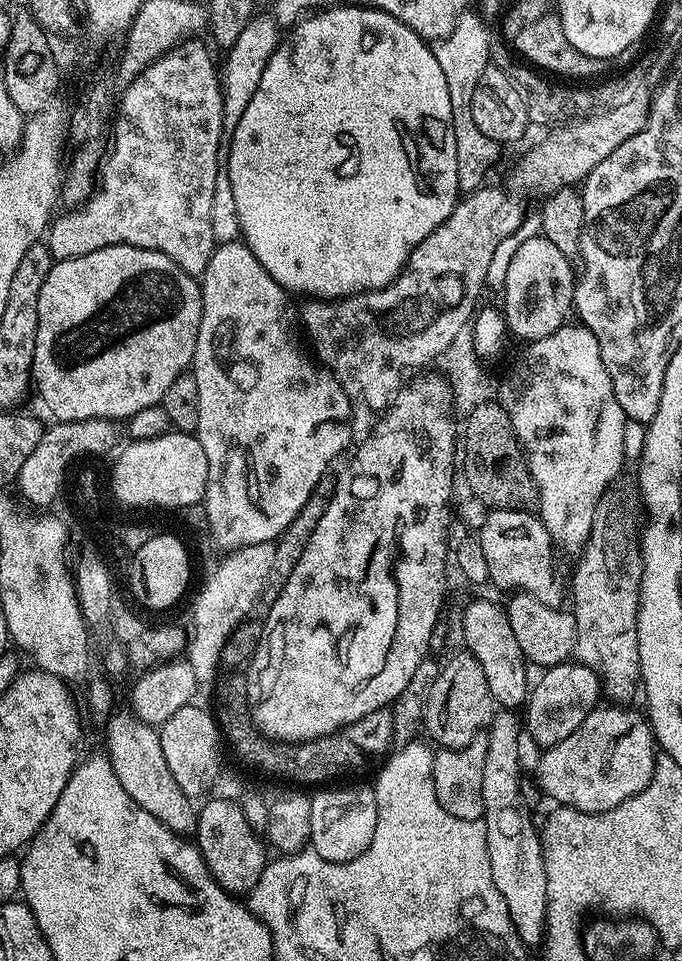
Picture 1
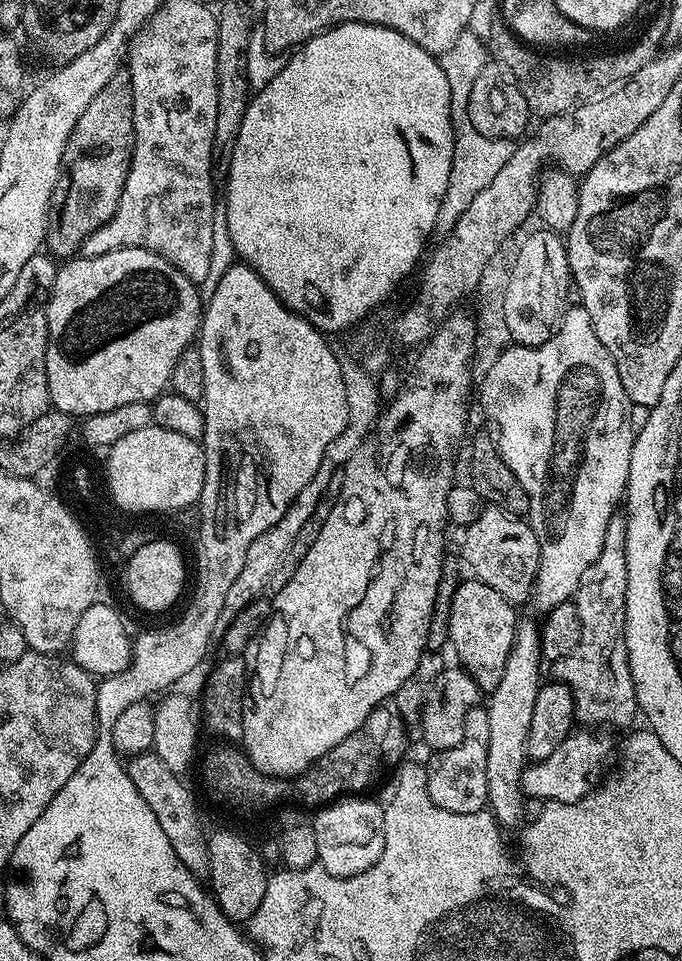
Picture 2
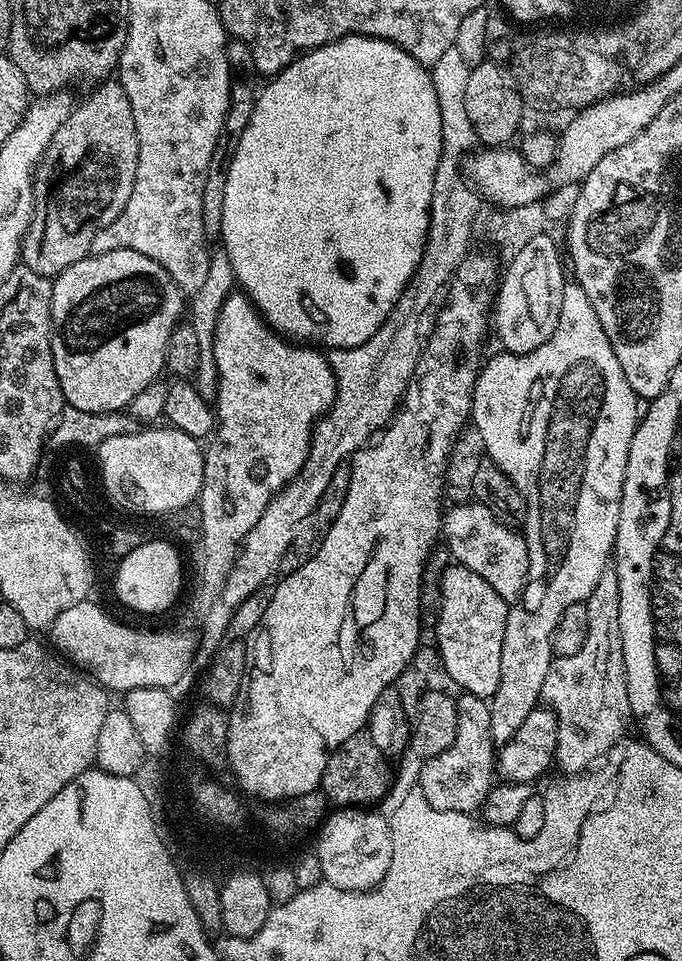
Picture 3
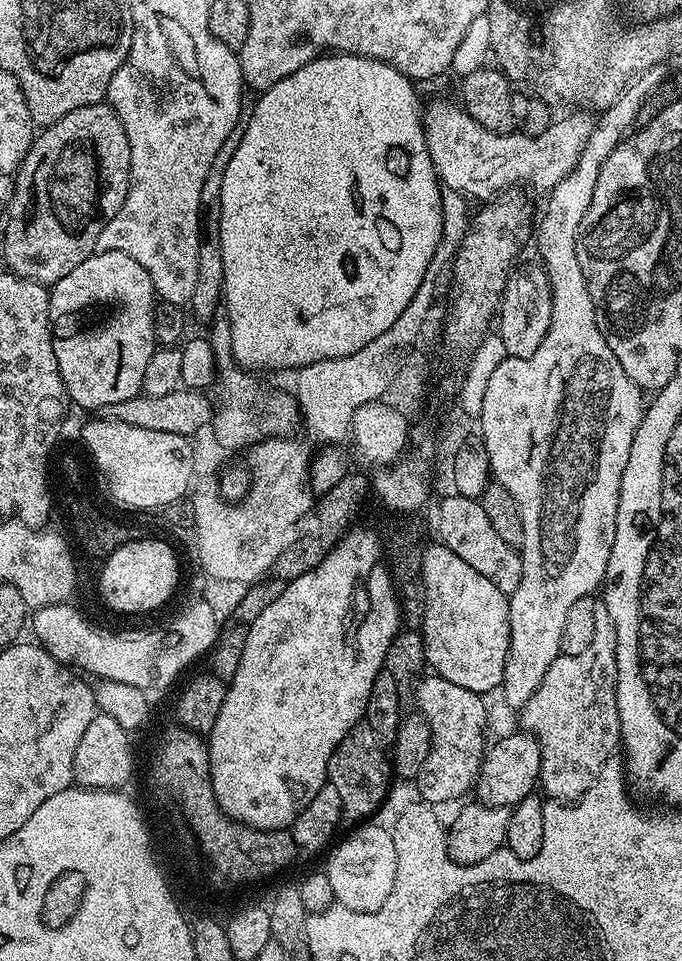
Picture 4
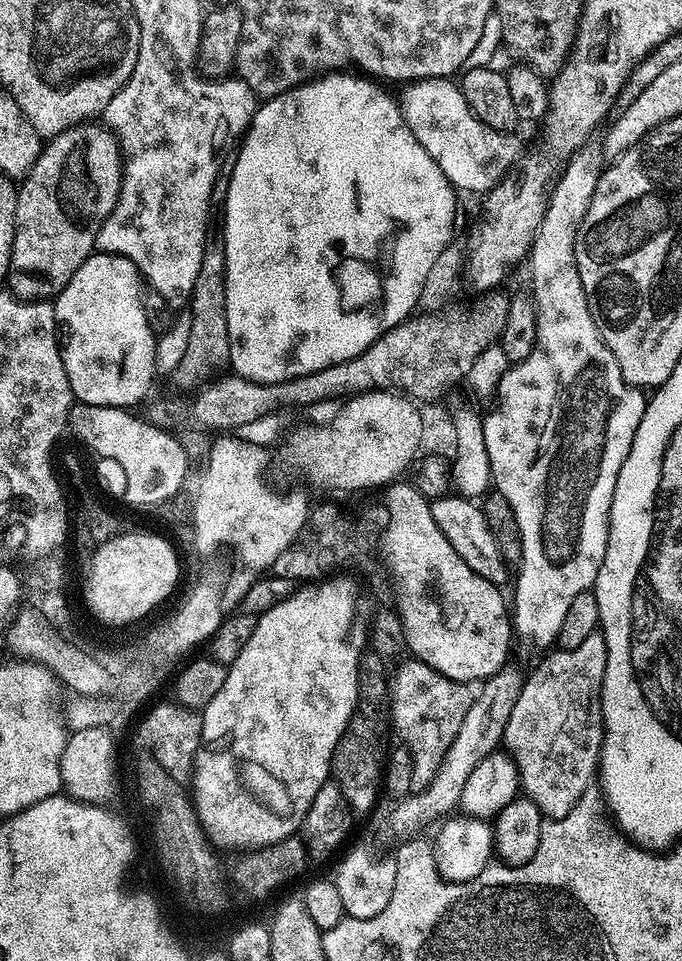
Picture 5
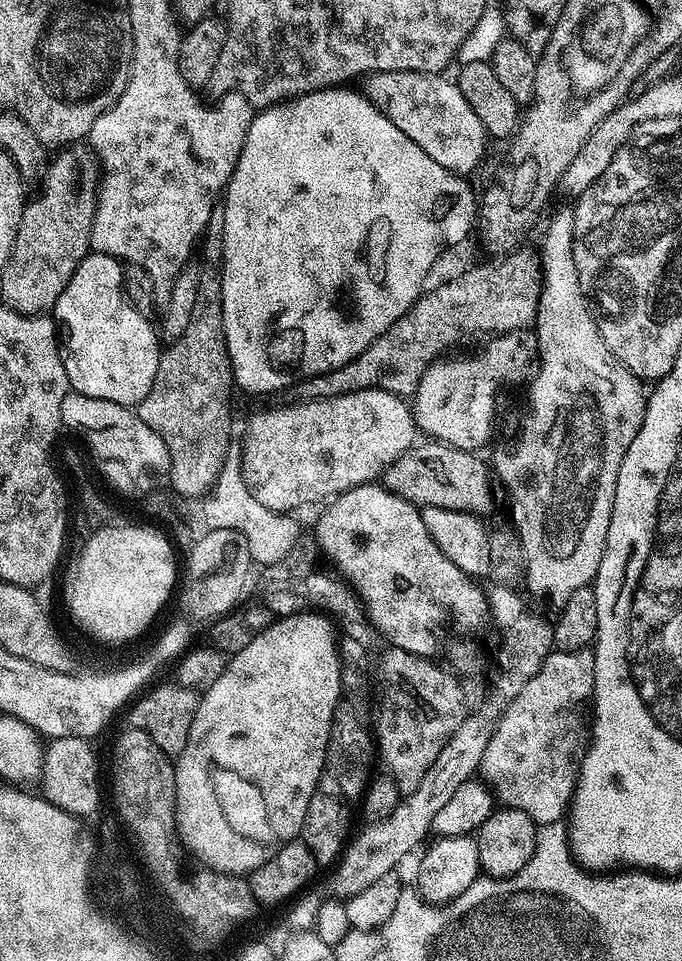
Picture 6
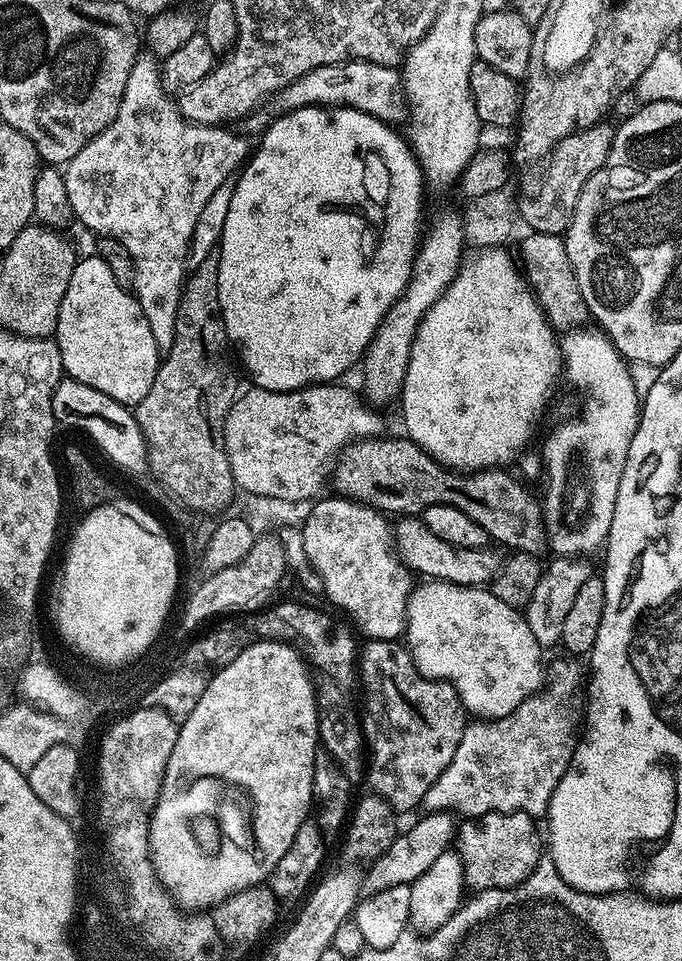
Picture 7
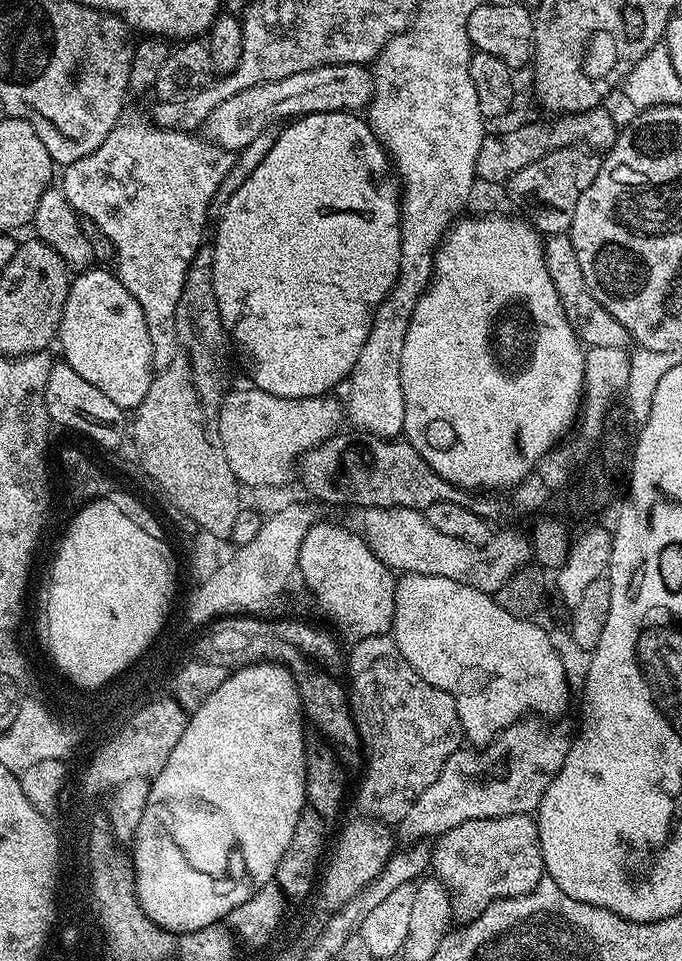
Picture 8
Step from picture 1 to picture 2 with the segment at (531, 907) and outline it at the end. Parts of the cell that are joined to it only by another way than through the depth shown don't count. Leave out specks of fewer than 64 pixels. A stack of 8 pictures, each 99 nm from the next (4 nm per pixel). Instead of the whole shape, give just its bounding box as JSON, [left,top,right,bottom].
[486,619,542,829]

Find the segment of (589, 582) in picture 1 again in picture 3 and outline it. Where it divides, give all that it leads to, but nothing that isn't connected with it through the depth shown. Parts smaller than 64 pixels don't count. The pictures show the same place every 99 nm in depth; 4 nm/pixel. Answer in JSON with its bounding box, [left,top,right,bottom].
[540,566,632,774]

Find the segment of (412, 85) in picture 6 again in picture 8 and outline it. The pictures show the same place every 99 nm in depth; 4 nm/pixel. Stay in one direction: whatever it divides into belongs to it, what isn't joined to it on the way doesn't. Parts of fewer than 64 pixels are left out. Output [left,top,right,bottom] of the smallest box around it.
[202,64,374,153]

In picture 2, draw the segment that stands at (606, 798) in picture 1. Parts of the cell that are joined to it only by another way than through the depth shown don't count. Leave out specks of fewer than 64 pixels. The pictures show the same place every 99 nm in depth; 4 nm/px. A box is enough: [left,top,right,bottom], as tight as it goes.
[522,730,613,804]

